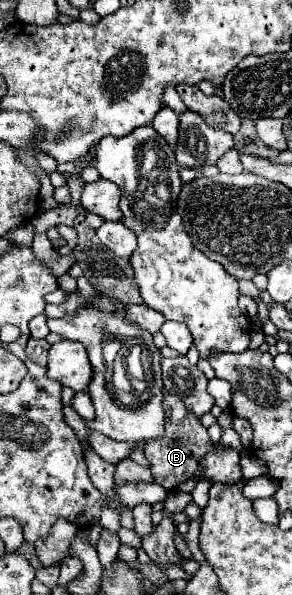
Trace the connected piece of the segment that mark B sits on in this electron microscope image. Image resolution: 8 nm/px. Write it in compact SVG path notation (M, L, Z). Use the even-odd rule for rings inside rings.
M165 395L163 409L165 409L165 433L163 437L157 437L155 441L147 441L143 447L143 453L151 461L155 483L163 487L177 487L179 483L191 479L193 471L197 469L197 459L207 455L213 449L213 443L207 437L207 429L189 409L185 409L179 397Z

